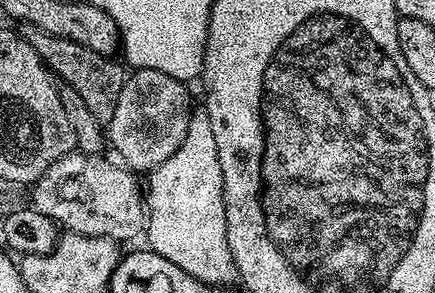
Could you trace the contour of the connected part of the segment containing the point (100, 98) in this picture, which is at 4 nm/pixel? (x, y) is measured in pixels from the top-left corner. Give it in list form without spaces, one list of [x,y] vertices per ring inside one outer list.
[[[20,24],[18,31],[20,37],[30,42],[30,46],[34,46],[40,59],[63,83],[74,86],[74,90],[82,94],[90,114],[94,114],[100,125],[106,126],[110,118],[114,118],[114,106],[118,106],[118,94],[122,94],[122,86],[126,79],[126,68],[123,63],[115,64],[112,56],[103,56],[94,50],[86,50],[86,46],[78,46],[78,42],[70,42],[66,38],[46,34],[46,30],[38,26]]]

